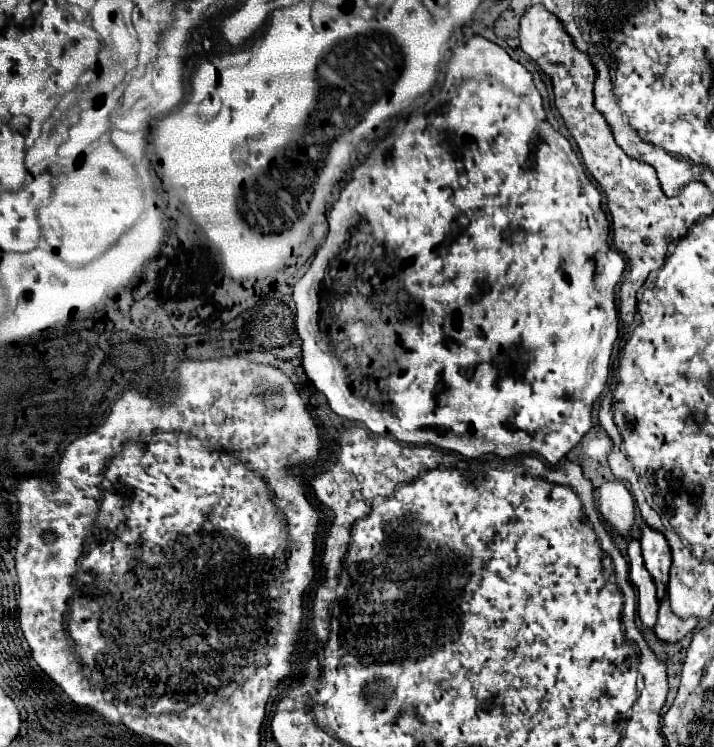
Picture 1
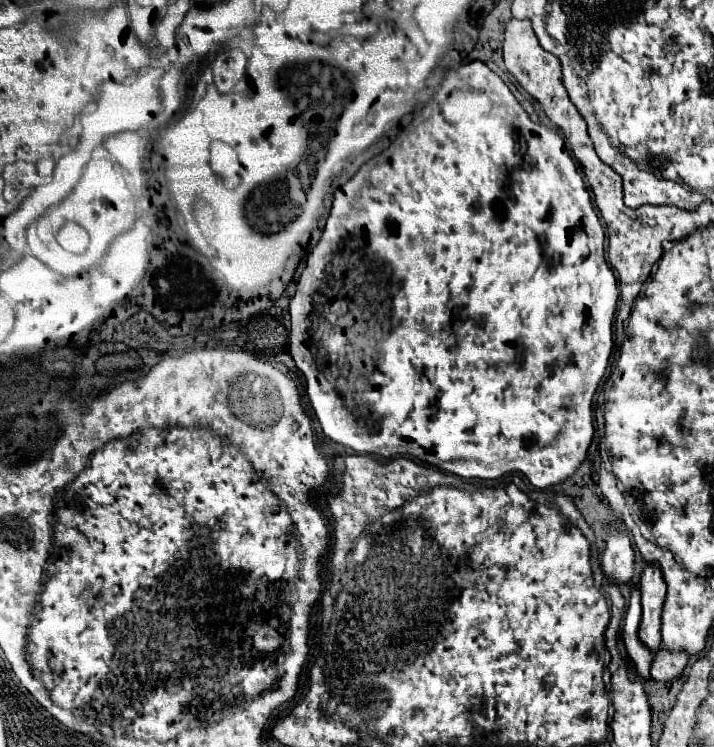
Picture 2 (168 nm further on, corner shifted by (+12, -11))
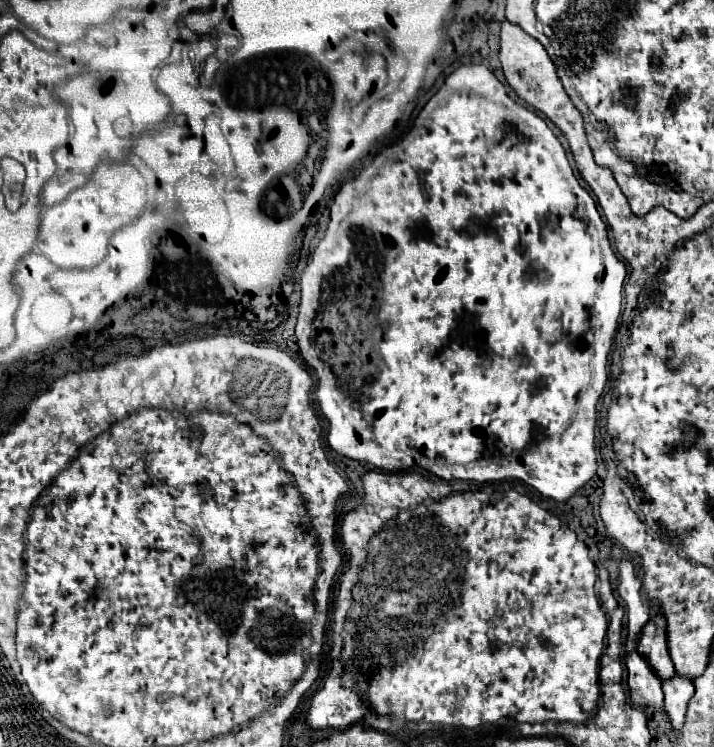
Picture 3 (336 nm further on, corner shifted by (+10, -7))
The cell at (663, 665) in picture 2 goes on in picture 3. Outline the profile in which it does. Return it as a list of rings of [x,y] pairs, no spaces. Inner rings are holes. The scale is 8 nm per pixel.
[[[674,675],[674,679],[666,679],[662,683],[664,689],[664,709],[668,713],[670,725],[674,731],[680,731],[686,719],[686,705],[694,695],[694,683],[686,677]]]

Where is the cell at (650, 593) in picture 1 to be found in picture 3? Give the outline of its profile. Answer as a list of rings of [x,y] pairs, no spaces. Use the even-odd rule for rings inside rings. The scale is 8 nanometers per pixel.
[[[632,651],[626,655],[626,667],[628,667],[628,689],[630,699],[634,705],[640,707],[652,707],[658,713],[664,713],[664,695],[662,695],[662,683],[646,667],[646,661],[638,655],[638,651]]]

